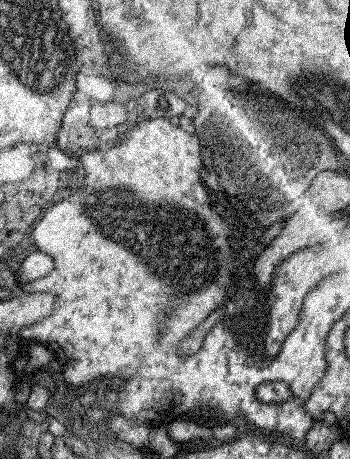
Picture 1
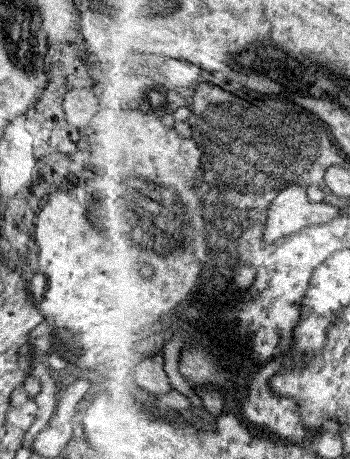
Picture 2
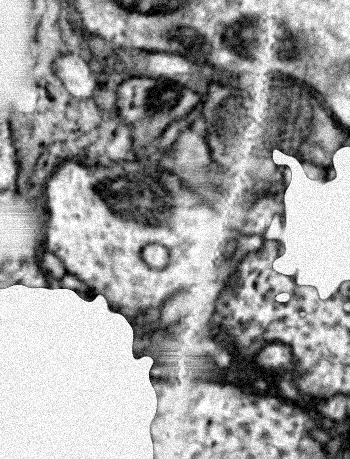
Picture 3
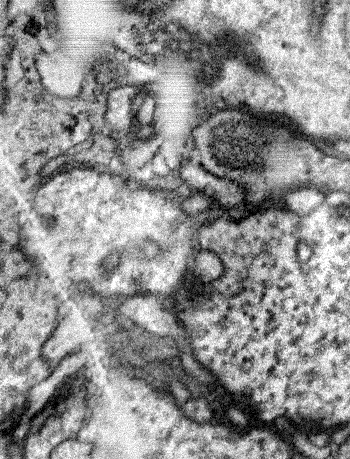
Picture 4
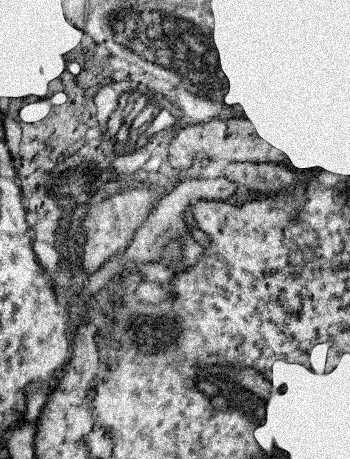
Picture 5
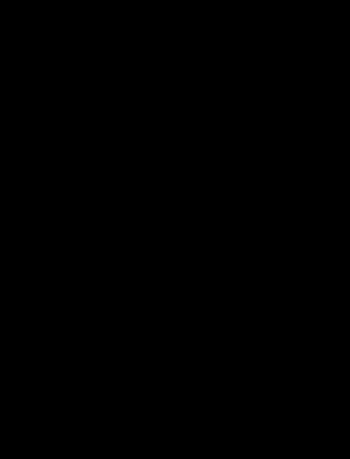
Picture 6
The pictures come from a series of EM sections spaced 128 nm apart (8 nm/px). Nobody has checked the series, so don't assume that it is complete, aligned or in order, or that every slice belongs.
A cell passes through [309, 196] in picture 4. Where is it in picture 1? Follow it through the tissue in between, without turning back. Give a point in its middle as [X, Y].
[303, 230]

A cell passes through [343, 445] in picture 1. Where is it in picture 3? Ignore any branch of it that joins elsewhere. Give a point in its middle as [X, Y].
[334, 409]

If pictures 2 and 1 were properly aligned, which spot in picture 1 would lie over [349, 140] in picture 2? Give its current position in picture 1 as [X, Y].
[342, 147]

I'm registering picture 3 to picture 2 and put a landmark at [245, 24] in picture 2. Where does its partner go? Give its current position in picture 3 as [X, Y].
[249, 5]

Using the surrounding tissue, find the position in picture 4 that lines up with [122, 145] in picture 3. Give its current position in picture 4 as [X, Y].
[123, 147]

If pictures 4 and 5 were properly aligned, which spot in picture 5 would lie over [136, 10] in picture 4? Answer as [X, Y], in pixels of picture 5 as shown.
[125, 8]

